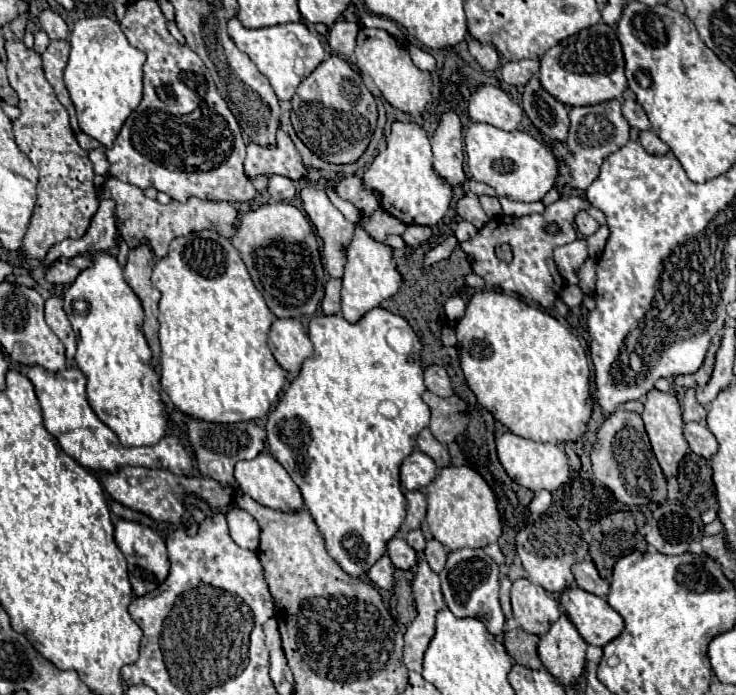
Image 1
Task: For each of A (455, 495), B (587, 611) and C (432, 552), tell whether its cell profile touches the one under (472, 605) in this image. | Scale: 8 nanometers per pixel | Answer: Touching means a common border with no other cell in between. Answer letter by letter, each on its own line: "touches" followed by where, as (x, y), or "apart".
A: touches (464, 548)
B: apart
C: touches (444, 564)

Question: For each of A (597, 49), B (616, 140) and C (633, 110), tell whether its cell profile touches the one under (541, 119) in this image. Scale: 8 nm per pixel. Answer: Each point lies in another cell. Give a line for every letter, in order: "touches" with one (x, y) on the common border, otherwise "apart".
A: touches (550, 93)
B: touches (567, 133)
C: apart

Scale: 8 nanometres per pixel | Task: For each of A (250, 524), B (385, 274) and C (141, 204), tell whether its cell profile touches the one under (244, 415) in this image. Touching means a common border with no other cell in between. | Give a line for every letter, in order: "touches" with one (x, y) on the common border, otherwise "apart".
A: apart
B: apart
C: touches (190, 233)

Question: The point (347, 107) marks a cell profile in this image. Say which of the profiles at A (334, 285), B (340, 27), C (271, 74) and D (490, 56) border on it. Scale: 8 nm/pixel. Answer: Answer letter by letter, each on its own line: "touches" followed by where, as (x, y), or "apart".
A: apart
B: touches (338, 54)
C: touches (308, 75)
D: apart

